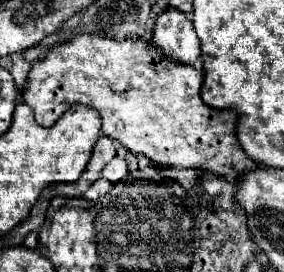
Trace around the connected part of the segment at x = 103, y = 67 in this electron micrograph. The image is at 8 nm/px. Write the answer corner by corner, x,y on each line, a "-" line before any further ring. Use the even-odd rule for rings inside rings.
81,34
71,42
53,48
45,60
33,64
27,92
23,90
23,102
35,110
35,120
41,126
53,126
73,104
95,108
101,116
101,134
119,140
121,146
135,156
149,158
153,166
167,170
171,175
169,179
181,182
185,190
191,190
199,186
201,176
207,172
217,176
241,176
259,168
255,160
249,160
237,140
239,114
231,110
213,110
201,100
203,80
203,70
173,62
151,42
129,38
117,42
97,34

